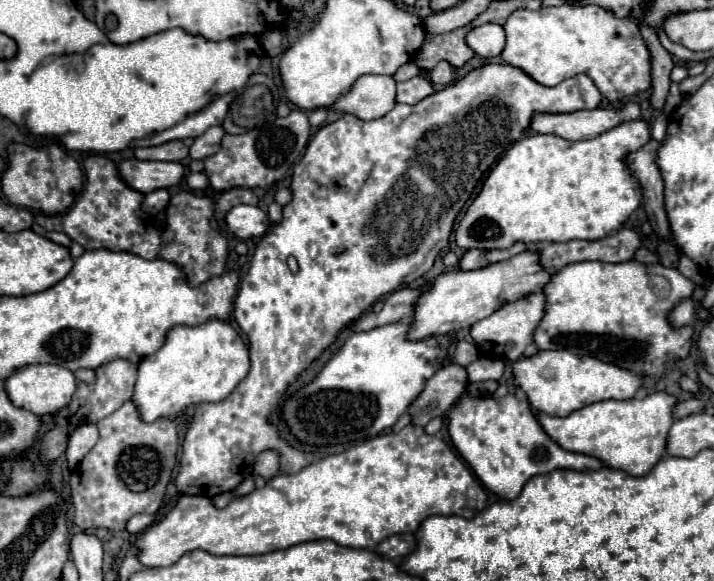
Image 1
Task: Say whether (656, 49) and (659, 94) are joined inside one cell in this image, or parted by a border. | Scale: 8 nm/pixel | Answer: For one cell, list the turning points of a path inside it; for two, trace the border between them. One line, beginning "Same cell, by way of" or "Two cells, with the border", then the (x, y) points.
Same cell, by way of (660, 72)

